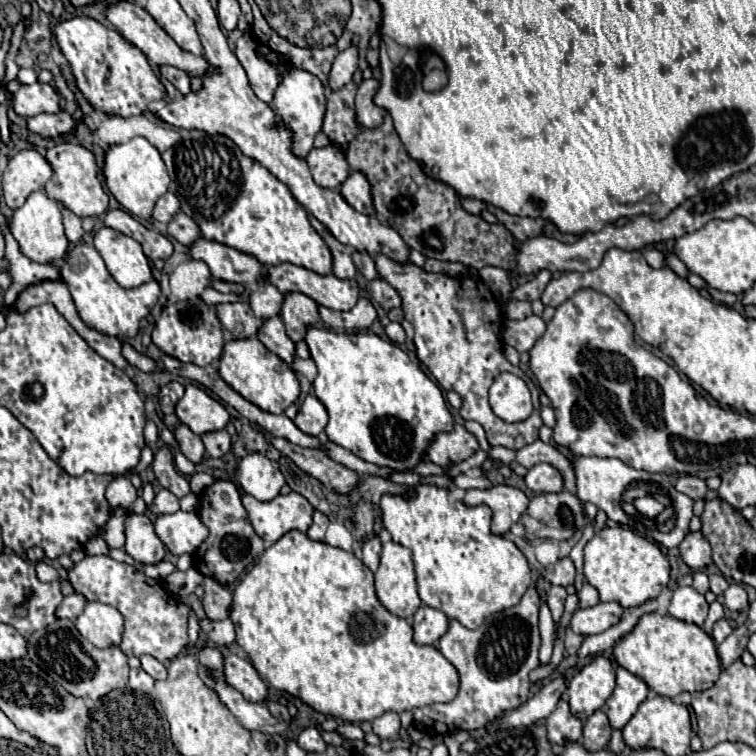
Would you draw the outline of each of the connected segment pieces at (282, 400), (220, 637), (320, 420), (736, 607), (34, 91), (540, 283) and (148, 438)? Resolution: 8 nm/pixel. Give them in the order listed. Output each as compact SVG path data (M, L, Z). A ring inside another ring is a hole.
M233 339L225 343L219 373L225 383L231 385L237 393L241 393L247 401L275 415L283 413L299 397L299 381L295 377L295 371L275 353L265 349L259 339Z
M205 619L199 622L200 628L206 635L215 641L217 645L229 645L235 641L235 631L233 631L233 623L229 619L225 621L211 621Z
M307 395L305 401L301 403L301 409L299 409L297 417L293 421L303 433L319 437L323 433L323 429L325 429L327 413L325 413L325 407L321 405L321 401L317 401L317 397Z
M737 583L729 585L729 589L723 593L723 597L725 597L725 607L729 611L747 611L749 609L747 591Z
M33 83L21 85L19 91L13 95L15 113L23 117L35 117L39 113L59 113L61 97L49 83Z
M539 271L533 277L533 281L527 281L525 285L519 285L513 291L513 299L523 299L523 301L535 301L535 299L539 299L543 295L543 289L549 283L549 279L551 279L549 271Z
M147 420L144 428L144 439L146 445L150 446L153 450L156 449L156 443L159 439L159 431L156 424L152 420Z

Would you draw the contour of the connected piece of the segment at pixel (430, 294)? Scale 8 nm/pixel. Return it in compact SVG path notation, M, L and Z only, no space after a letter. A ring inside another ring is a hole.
M383 253L375 255L375 267L381 279L385 279L401 295L403 301L401 309L405 313L405 319L415 329L415 347L417 347L415 353L419 361L431 371L435 381L445 391L457 391L459 397L463 399L459 415L465 421L473 419L481 423L487 433L487 441L493 447L501 445L519 451L525 445L539 439L539 427L543 425L539 417L539 391L535 383L519 367L513 367L507 361L503 353L501 343L503 313L497 307L489 283L485 283L479 277L469 279L467 273L459 277L449 277L445 273L429 273L411 261L397 263ZM503 371L521 375L521 379L531 389L533 413L521 423L505 423L503 419L495 417L495 413L489 407L487 391L493 379Z

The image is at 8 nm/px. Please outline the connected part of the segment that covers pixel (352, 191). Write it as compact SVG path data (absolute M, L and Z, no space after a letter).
M353 171L347 177L347 181L341 185L341 195L359 213L365 213L365 215L369 215L369 213L373 215L375 213L373 197L371 197L371 185L369 185L367 177L361 171Z

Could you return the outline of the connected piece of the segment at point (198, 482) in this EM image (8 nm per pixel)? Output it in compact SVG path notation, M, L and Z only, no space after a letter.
M205 472L195 473L190 477L191 491L197 495L201 494L207 487L214 483L215 479Z

